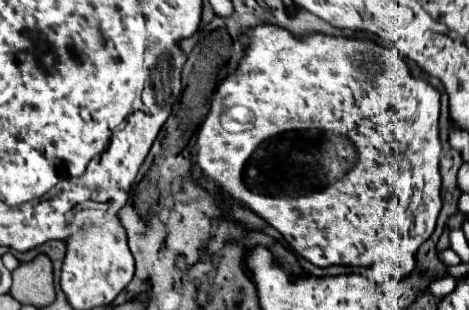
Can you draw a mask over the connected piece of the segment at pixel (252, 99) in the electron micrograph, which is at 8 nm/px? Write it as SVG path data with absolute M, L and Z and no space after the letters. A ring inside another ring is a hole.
M259 25L259 27L255 27L255 29L249 29L247 35L249 35L249 39L251 39L251 45L249 45L249 49L247 49L245 59L241 59L241 63L239 63L239 67L235 69L235 73L231 73L231 75L219 85L219 89L215 91L213 101L211 101L211 111L209 111L207 119L203 121L203 125L201 125L201 129L199 129L199 135L197 135L197 165L201 167L201 171L203 171L207 177L211 177L211 179L217 183L217 187L221 187L223 191L227 191L227 193L229 193L231 197L235 197L237 201L243 201L249 209L253 209L257 215L261 215L265 221L269 221L277 231L281 231L281 235L285 237L285 241L287 241L301 257L305 257L307 261L311 261L311 263L317 265L317 267L329 267L329 265L369 267L371 263L381 261L381 259L377 259L377 255L397 255L397 251L401 251L401 263L409 263L409 259L413 259L413 263L415 263L415 253L417 253L419 245L431 237L431 233L433 233L433 229L435 229L437 215L439 215L439 211L441 211L441 197L439 197L439 187L441 187L441 177L439 177L439 153L441 153L441 143L439 143L439 93L437 93L427 81L423 81L423 79L413 79L411 73L409 73L409 69L407 69L407 65L405 65L405 61L401 59L401 55L399 55L395 49L391 49L391 47L379 47L379 45L375 45L373 41L365 41L365 39L345 39L345 37L329 37L329 35L319 35L319 33L317 33L317 35L309 35L309 37L305 37L305 39L297 39L297 37L293 37L289 31L285 31L285 29L281 29L281 27L273 27L273 25ZM235 105L241 105L241 107L247 107L247 109L249 109L249 113L253 115L253 125L251 125L251 127L245 127L245 129L239 131L239 133L229 133L229 131L225 131L225 129L221 127L221 115L223 115L225 109L235 107Z

